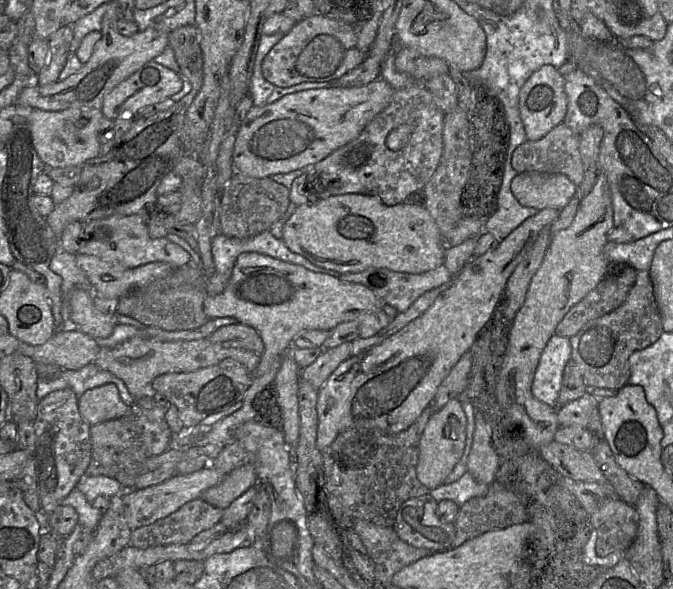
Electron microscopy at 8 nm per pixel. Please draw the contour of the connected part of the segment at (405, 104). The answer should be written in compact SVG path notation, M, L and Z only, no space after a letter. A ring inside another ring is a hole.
M413 82L395 90L387 106L357 138L323 160L300 170L308 174L309 189L318 200L344 194L364 194L379 198L387 206L403 203L412 192L423 190L440 163L443 154L444 115L423 84ZM402 124L413 125L414 131L406 146L392 151L386 146L386 137L391 130Z

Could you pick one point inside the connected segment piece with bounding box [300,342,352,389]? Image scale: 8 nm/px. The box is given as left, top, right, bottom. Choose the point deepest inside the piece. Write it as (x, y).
(317, 373)

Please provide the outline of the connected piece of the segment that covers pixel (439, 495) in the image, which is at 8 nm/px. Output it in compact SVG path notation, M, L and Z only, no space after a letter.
M464 473L461 478L450 484L441 484L429 490L429 495L436 502L451 500L458 507L461 507L468 500L484 496L489 489L489 485L477 482L469 473Z

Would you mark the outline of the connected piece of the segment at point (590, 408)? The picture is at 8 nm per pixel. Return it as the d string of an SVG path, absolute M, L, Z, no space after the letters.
M588 390L582 397L557 407L559 427L588 428L590 417L598 409L599 399Z

